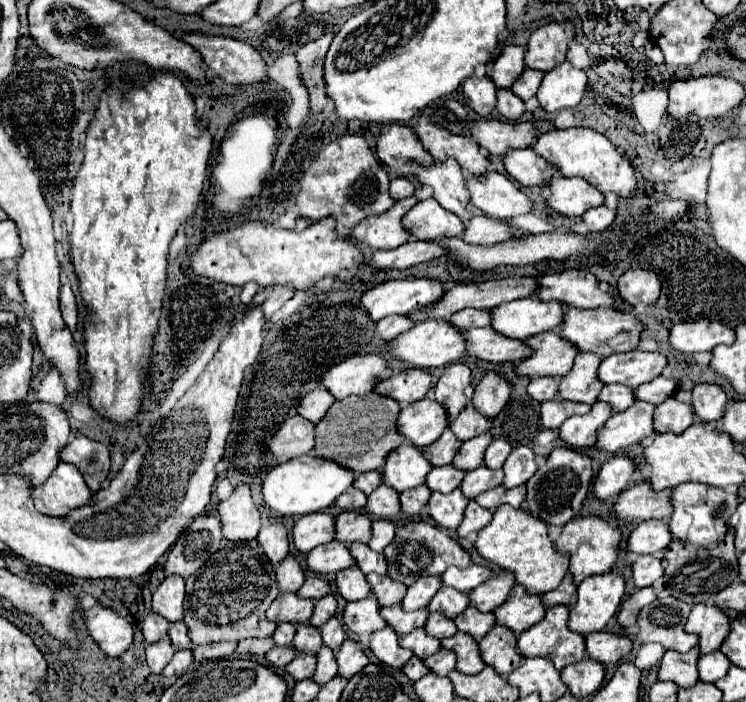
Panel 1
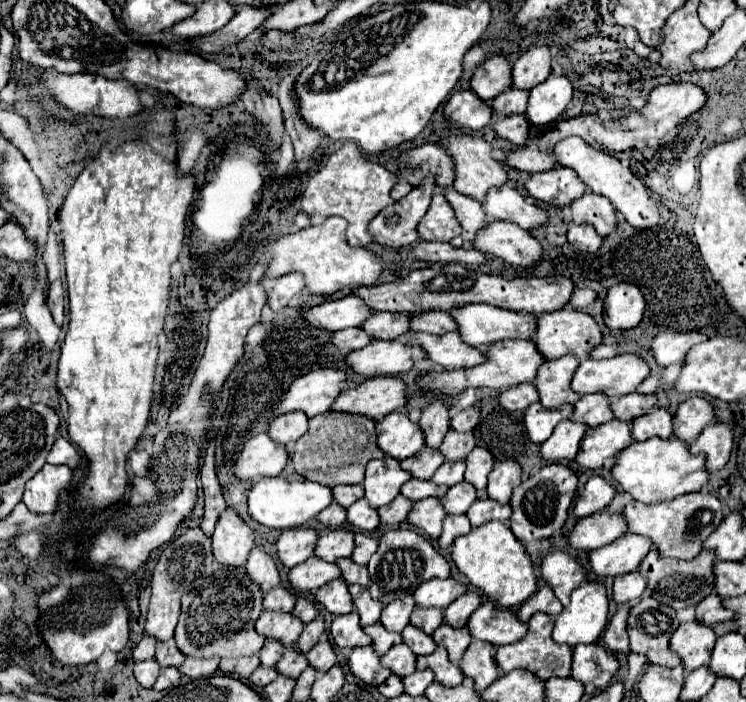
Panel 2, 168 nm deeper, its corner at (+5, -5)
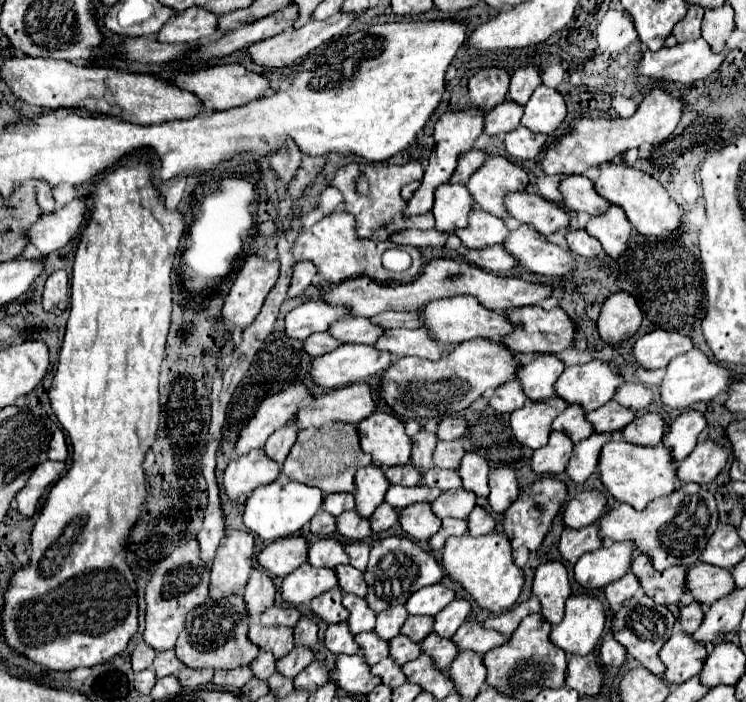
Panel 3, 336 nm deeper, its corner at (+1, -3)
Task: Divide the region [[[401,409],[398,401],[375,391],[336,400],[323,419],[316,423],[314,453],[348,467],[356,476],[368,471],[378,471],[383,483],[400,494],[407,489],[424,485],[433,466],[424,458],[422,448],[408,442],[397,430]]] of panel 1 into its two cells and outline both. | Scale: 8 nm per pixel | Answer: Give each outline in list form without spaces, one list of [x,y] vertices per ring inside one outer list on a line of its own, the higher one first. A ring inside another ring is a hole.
[[[375,391],[336,400],[323,419],[316,423],[314,453],[318,457],[331,459],[348,467],[356,476],[368,471],[381,473],[387,455],[407,441],[397,430],[397,419],[401,409],[398,401],[386,395],[379,395]]]
[[[406,441],[387,455],[381,477],[383,483],[401,494],[424,485],[431,469],[433,466],[424,458],[422,448]]]

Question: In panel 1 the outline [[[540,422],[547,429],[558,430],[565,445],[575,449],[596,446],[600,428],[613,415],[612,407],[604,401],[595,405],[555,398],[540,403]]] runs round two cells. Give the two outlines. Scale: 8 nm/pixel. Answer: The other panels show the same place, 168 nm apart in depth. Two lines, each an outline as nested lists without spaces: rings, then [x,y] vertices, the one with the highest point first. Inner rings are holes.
[[[555,398],[540,403],[540,422],[547,429],[558,430],[566,419],[575,415],[586,415],[591,406],[586,403]]]
[[[597,401],[586,415],[571,416],[558,427],[561,440],[575,449],[596,446],[600,428],[613,415],[612,407],[604,401]]]

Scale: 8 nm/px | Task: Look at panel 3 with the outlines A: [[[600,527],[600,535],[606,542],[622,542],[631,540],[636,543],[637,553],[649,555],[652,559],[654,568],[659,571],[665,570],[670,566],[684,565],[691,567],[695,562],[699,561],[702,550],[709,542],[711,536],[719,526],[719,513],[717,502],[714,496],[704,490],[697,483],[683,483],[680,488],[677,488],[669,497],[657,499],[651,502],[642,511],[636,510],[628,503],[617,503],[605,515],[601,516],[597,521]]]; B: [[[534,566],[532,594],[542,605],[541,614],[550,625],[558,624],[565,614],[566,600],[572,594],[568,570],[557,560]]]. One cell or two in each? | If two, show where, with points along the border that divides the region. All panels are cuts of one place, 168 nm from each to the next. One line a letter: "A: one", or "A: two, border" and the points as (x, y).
A: one
B: one

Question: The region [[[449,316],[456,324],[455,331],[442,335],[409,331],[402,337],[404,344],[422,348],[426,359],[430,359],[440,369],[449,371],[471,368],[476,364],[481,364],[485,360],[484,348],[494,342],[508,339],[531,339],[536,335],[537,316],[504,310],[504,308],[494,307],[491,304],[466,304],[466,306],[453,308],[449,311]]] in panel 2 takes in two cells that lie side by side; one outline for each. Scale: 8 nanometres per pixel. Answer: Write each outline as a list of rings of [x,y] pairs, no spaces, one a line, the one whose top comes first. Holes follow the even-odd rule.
[[[466,304],[466,306],[453,308],[449,311],[449,316],[454,320],[456,331],[460,334],[463,343],[478,349],[484,349],[500,340],[531,339],[536,335],[537,316],[504,310],[504,308],[494,307],[491,304]]]
[[[456,330],[442,335],[409,331],[403,335],[402,339],[407,346],[422,348],[426,359],[430,359],[440,369],[452,371],[471,368],[485,360],[484,349],[463,343]]]

